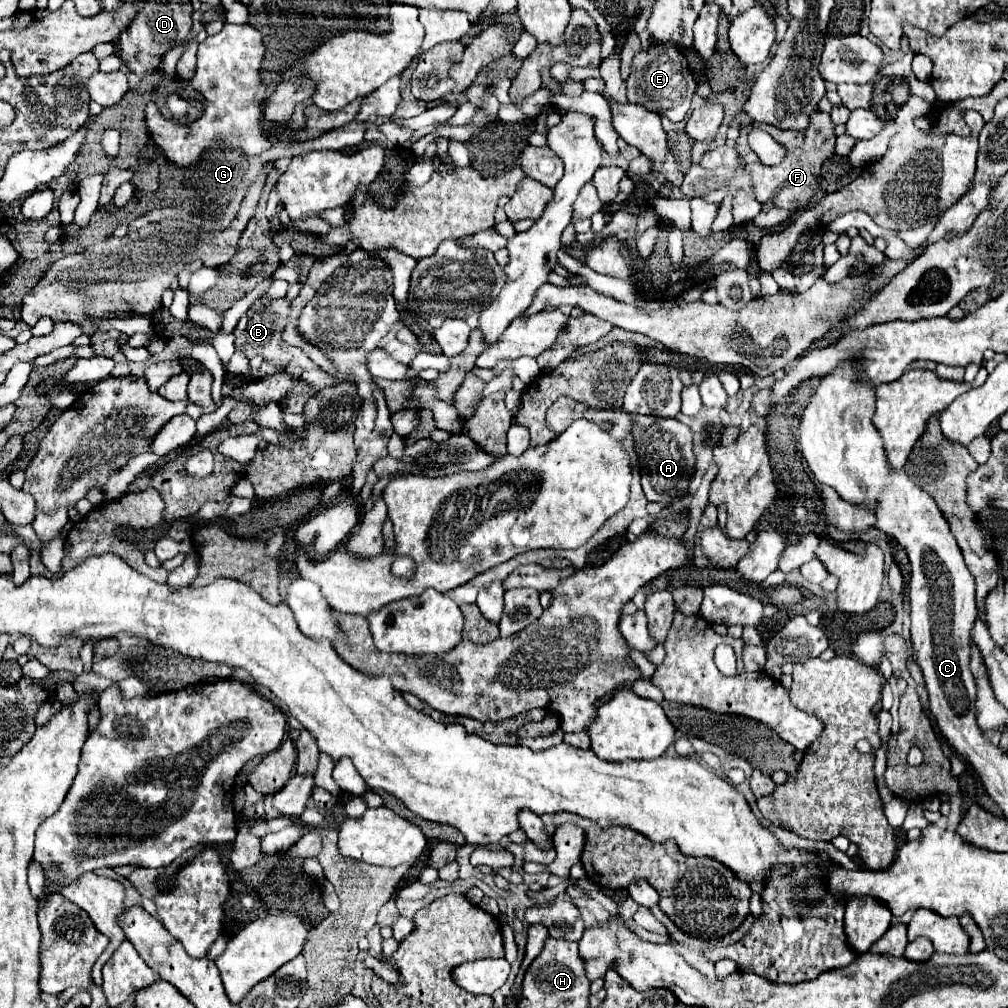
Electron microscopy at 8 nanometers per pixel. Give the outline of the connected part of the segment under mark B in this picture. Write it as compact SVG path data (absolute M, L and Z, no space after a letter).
M288 299L256 301L236 325L236 347L242 347L248 357L262 355L264 361L284 367L288 355L278 347L290 313Z

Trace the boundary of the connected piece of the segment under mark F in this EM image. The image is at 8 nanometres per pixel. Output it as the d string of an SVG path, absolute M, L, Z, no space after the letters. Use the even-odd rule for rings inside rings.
M814 111L814 115L810 115L810 127L806 127L806 131L778 131L778 127L770 127L766 123L754 123L758 127L762 127L764 131L768 131L778 143L788 147L788 155L780 165L764 165L758 155L750 149L748 145L748 127L740 129L740 137L736 141L736 149L740 153L740 157L746 161L748 171L752 173L752 181L754 181L754 191L756 191L756 199L812 199L812 195L818 191L820 185L820 165L834 155L834 123L830 119L828 113L822 111ZM766 187L774 187L774 191L770 193Z

